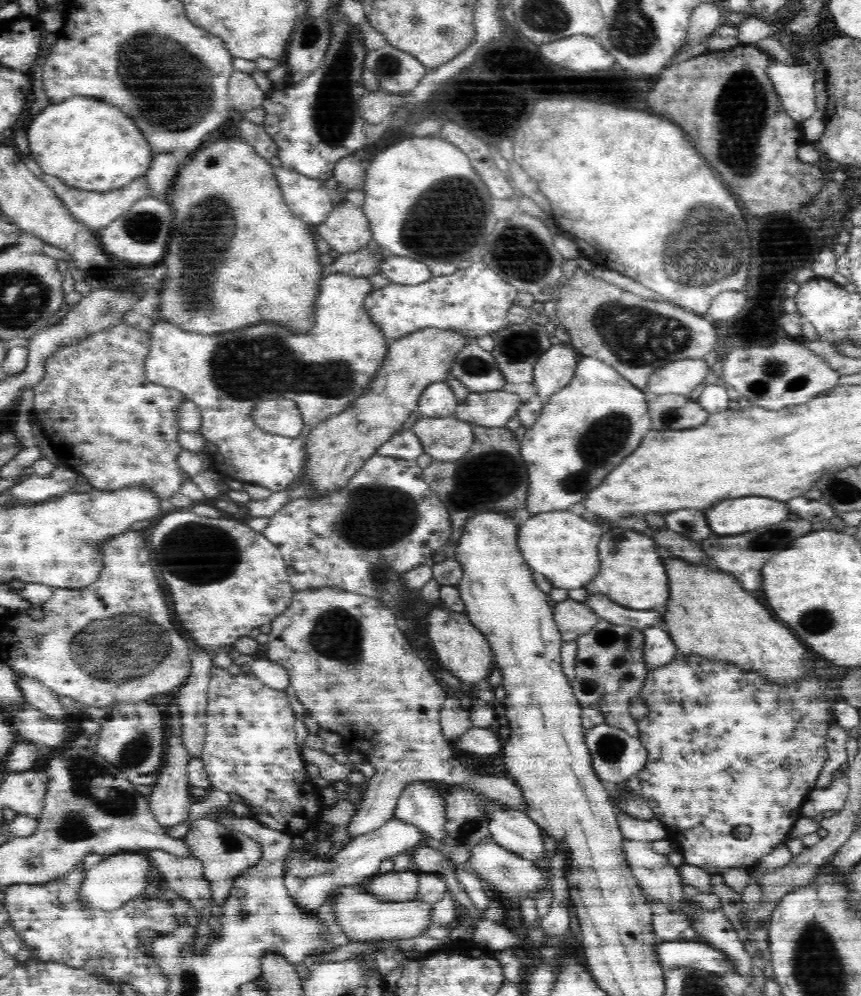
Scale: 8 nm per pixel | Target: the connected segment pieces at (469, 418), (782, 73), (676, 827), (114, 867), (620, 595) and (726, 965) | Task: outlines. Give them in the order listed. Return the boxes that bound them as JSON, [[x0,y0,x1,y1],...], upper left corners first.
[[453,391,523,427],[769,61,826,122],[636,656,835,874],[80,851,156,909],[586,528,668,612],[658,941,733,975]]

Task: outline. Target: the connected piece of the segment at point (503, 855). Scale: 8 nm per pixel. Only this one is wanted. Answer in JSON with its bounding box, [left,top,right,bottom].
[467,838,548,904]

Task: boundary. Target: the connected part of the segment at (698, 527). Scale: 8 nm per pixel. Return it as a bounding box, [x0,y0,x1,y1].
[666,510,714,542]

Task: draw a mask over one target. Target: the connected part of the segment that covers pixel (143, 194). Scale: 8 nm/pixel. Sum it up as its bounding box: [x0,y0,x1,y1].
[58,175,154,232]

